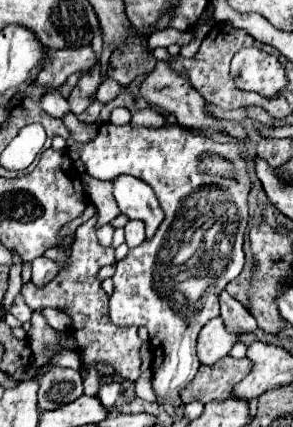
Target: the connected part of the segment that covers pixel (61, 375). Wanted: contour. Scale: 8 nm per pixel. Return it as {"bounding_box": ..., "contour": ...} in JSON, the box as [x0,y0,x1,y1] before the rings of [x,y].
{"bounding_box":[38,367,82,411],"contour":[[[54,367],[50,373],[38,377],[38,407],[42,411],[62,407],[70,401],[76,401],[82,395],[82,379],[76,369]]]}

